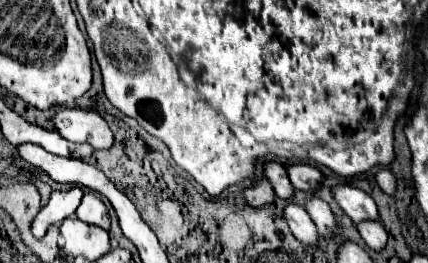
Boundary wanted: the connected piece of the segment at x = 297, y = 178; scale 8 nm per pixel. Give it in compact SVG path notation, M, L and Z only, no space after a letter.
M308 163L286 165L286 173L290 173L290 183L302 191L314 193L314 191L318 191L318 187L322 183L322 173Z

